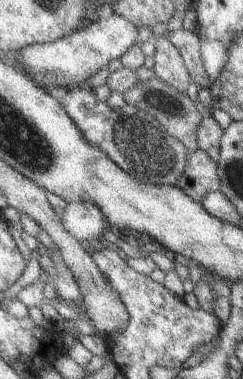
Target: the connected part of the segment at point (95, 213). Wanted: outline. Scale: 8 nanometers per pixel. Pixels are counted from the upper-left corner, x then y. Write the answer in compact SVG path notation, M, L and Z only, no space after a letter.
M86 201L69 202L59 219L64 230L81 244L102 244L102 222L105 218L95 204Z

